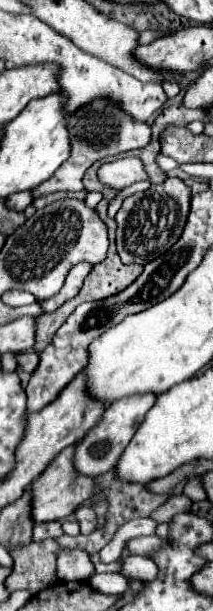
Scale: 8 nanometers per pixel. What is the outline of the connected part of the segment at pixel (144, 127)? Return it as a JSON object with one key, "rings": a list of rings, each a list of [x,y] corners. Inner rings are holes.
{"rings":[[[92,102],[90,106],[86,106],[84,110],[80,110],[78,114],[70,116],[68,120],[68,126],[70,126],[70,132],[72,132],[72,154],[70,158],[56,170],[56,174],[40,184],[34,192],[34,198],[38,196],[44,196],[44,194],[50,194],[50,192],[78,192],[78,190],[84,190],[82,186],[82,176],[86,174],[86,170],[98,162],[98,160],[104,160],[104,158],[112,158],[120,152],[128,152],[128,150],[136,150],[136,148],[142,148],[150,142],[150,126],[146,122],[132,122],[124,112],[116,110],[110,102]],[[88,108],[88,114],[84,114]],[[114,128],[114,132],[112,132]]]}

